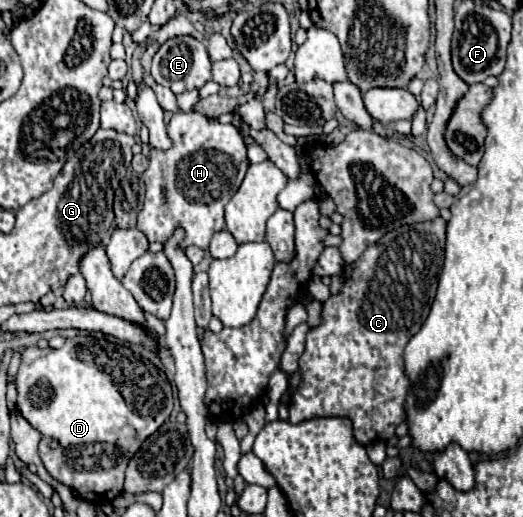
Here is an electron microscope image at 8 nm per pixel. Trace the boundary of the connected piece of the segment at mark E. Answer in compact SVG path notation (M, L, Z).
M182 35L182 37L172 37L166 43L162 43L152 59L152 77L156 83L170 87L176 95L190 89L200 89L204 83L212 79L210 57L208 57L204 41L198 41L190 35Z

